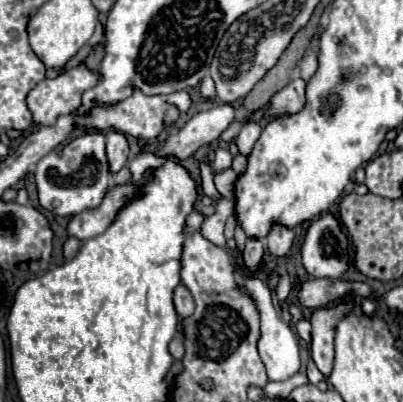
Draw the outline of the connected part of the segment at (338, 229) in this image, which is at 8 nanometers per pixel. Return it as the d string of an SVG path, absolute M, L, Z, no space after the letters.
M328 212L308 226L302 244L302 264L312 278L338 280L350 260L350 242L340 222Z

